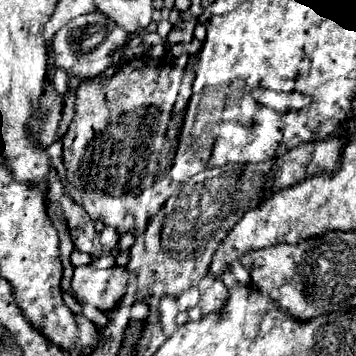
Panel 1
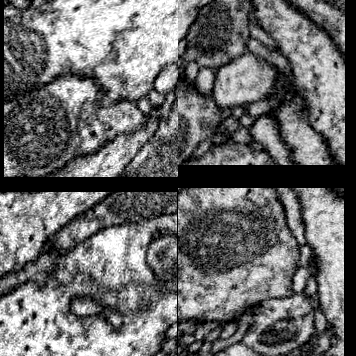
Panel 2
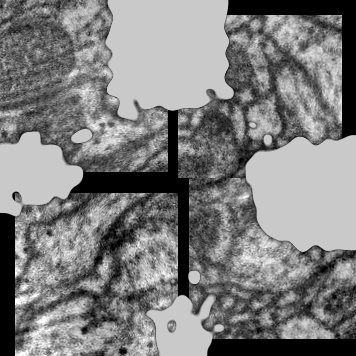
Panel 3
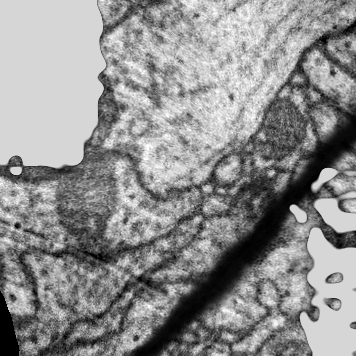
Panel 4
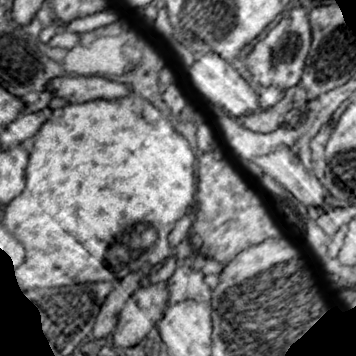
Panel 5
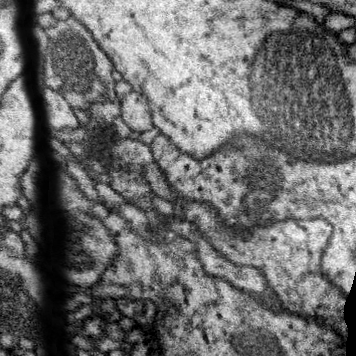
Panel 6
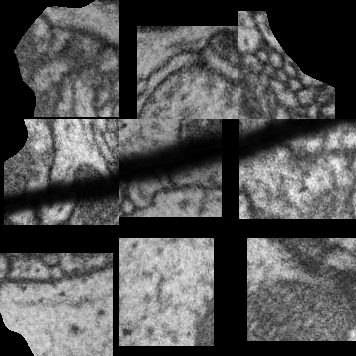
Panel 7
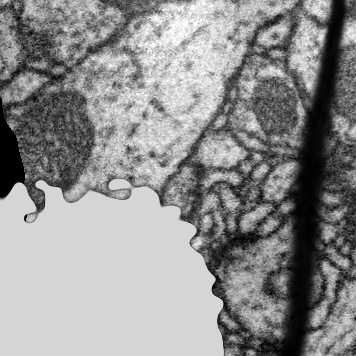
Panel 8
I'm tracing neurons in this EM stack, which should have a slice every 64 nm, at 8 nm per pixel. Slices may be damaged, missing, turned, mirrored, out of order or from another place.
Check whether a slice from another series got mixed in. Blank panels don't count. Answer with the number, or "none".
5

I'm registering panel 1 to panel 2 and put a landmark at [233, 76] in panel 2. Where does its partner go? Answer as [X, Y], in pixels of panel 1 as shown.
[114, 290]

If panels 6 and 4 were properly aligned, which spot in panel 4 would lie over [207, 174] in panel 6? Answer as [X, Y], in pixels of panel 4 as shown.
[145, 217]

